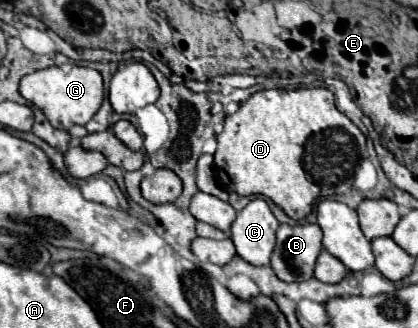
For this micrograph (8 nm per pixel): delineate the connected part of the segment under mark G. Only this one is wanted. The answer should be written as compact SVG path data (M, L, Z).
M46 67L30 75L24 75L20 81L20 93L26 101L34 103L54 127L70 129L72 125L86 125L100 109L104 99L104 83L100 71L90 67Z

